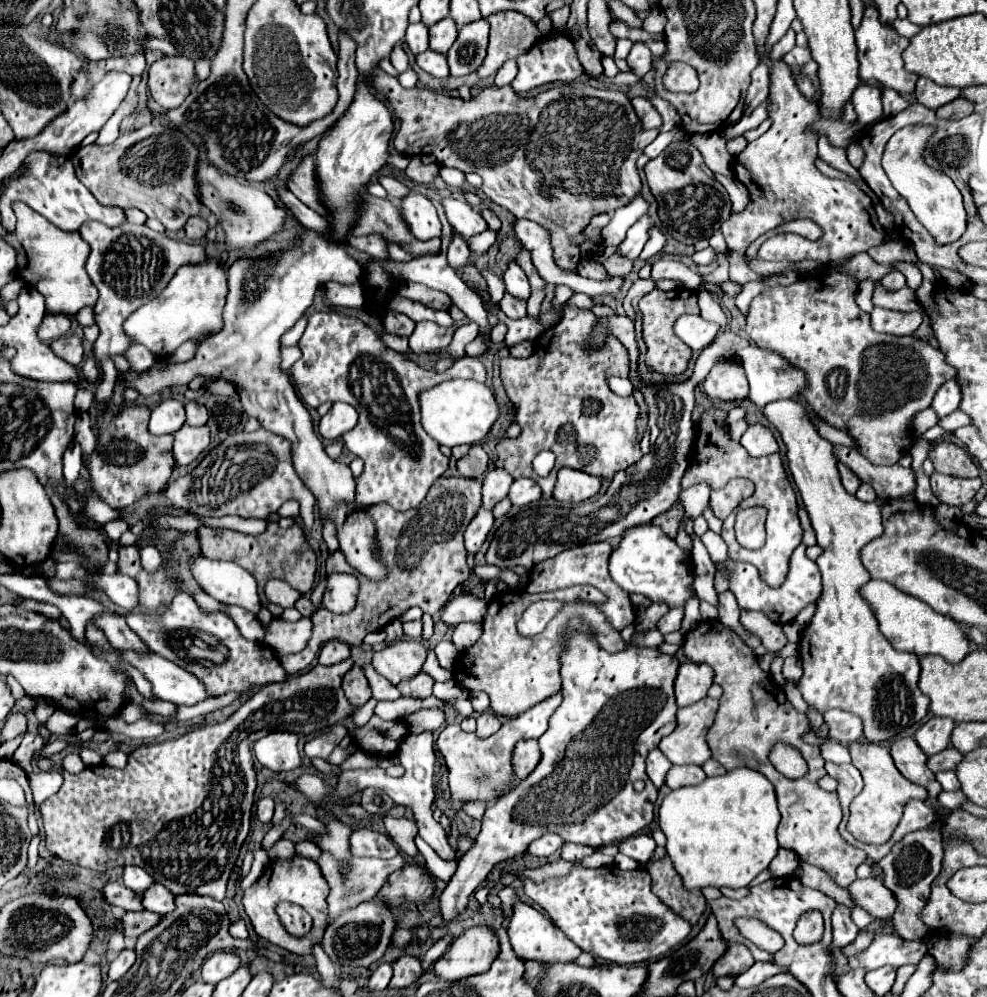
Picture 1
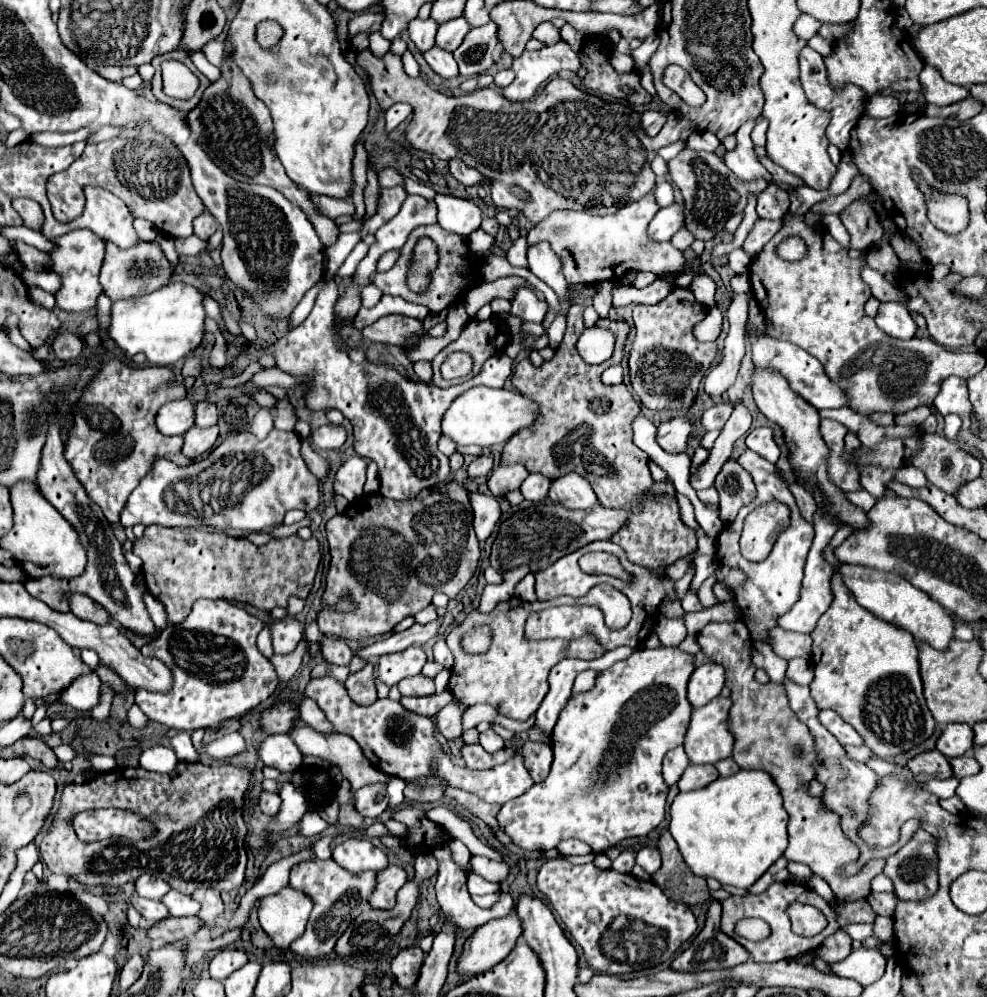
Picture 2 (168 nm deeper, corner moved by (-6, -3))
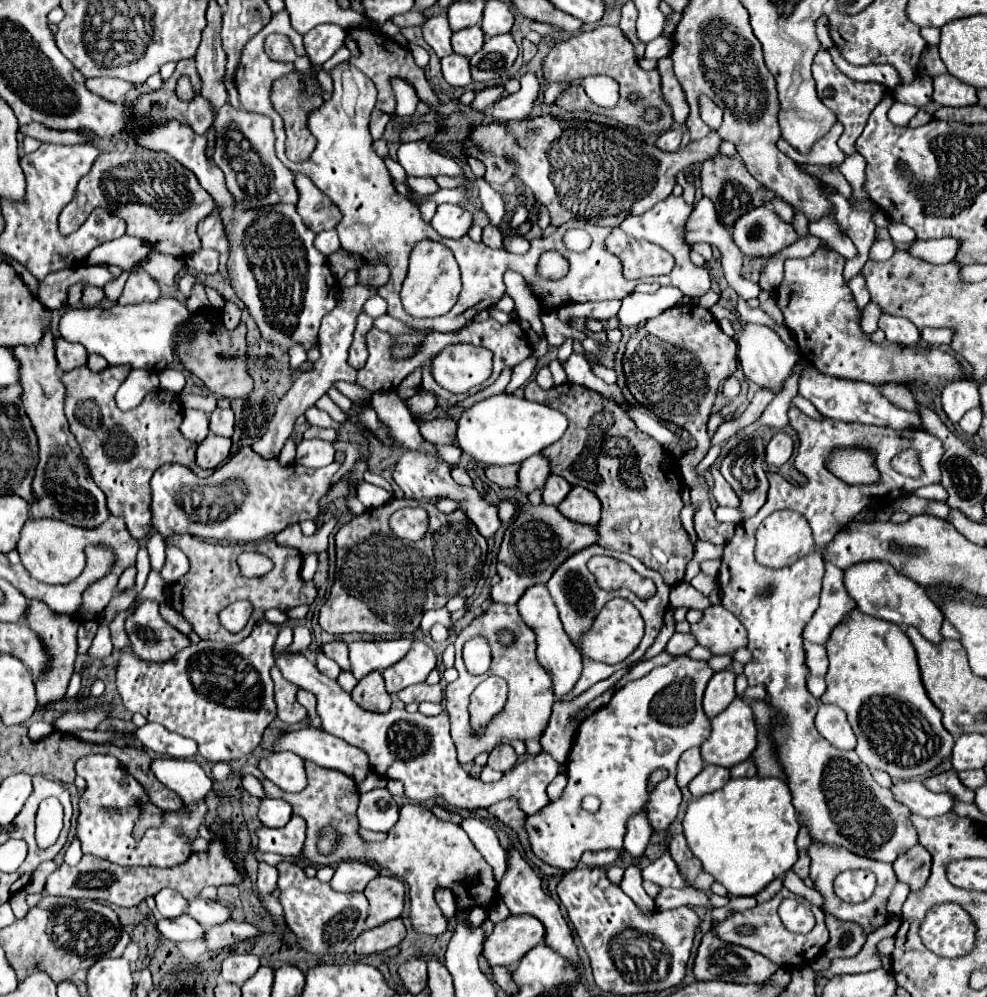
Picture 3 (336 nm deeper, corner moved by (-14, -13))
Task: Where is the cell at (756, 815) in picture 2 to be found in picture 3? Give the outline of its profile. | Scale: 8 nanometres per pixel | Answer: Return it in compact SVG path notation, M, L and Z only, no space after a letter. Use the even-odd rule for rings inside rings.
M730 778L730 782L726 782L724 788L694 798L688 804L682 824L688 846L700 858L702 868L708 874L712 874L712 878L720 882L730 894L736 896L758 894L766 884L782 876L798 860L796 836L800 824L796 820L796 810L792 806L792 794L782 778Z

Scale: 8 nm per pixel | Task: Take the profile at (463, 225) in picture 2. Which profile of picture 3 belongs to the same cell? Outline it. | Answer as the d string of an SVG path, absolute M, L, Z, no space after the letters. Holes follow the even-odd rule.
M440 204L430 226L444 238L462 238L472 226L472 214L454 204Z

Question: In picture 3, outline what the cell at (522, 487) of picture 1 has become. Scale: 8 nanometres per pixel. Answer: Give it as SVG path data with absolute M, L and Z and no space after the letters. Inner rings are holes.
M552 474L552 476L548 478L548 482L546 482L546 486L542 488L542 500L544 500L546 504L550 504L550 506L558 506L558 504L566 498L566 494L568 494L570 490L572 490L572 486L570 486L564 478Z

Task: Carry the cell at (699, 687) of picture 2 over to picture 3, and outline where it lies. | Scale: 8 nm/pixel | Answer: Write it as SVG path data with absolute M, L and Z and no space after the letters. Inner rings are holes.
M724 670L724 672L716 672L710 682L708 688L704 692L704 712L708 718L718 716L722 710L728 708L728 704L736 698L736 690L734 690L734 672Z

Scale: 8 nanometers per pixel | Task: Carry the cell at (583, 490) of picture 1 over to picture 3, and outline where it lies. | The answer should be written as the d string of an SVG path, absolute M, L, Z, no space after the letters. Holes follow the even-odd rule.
M574 486L570 494L562 500L558 510L562 516L578 524L596 526L600 522L600 500L582 486Z

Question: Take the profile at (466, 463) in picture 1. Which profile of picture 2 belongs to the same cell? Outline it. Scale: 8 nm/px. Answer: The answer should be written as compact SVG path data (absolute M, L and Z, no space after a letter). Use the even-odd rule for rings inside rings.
M482 454L482 456L476 456L470 466L468 466L468 476L470 478L478 478L478 476L488 476L492 472L492 466L494 466L494 458L490 454Z

